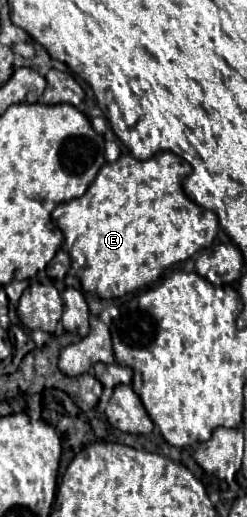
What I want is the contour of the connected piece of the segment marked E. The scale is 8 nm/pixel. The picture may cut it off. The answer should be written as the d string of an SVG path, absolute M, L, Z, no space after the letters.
M169 151L155 153L145 161L131 155L121 155L117 161L101 167L83 197L65 201L53 209L53 223L63 231L63 237L77 237L69 255L79 265L77 277L83 291L93 291L103 299L121 297L157 281L165 269L189 259L213 243L219 229L219 219L213 211L203 209L183 193L181 183L189 173L191 165Z

